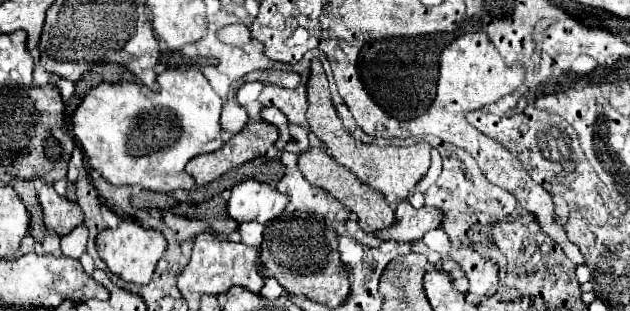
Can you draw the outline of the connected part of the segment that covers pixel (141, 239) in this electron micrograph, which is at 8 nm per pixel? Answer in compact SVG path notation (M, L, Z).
M127 219L119 221L119 225L115 229L103 229L97 235L95 243L97 243L99 257L107 263L111 273L121 277L123 281L131 281L131 283L137 283L137 285L145 285L151 279L151 275L155 271L155 265L161 259L161 255L165 251L165 245L167 245L161 231L145 229L139 223L127 221Z

